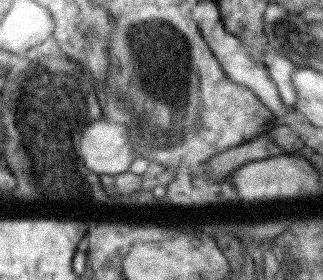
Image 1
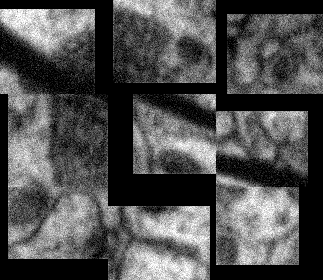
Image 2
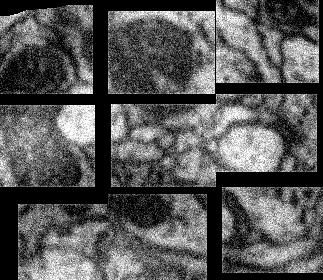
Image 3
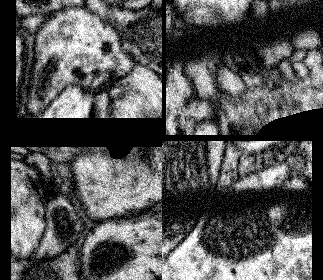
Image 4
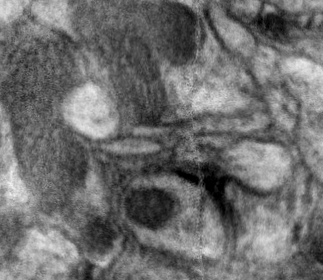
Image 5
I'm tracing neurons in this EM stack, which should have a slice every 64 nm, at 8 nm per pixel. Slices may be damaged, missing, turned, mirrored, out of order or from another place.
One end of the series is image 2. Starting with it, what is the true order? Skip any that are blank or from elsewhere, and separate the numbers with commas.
2, 4, 5, 3, 1

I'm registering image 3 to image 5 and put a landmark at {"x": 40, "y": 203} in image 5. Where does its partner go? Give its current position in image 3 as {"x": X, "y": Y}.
{"x": 62, "y": 222}

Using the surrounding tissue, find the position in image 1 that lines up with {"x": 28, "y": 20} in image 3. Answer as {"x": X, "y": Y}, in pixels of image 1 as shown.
{"x": 43, "y": 37}

